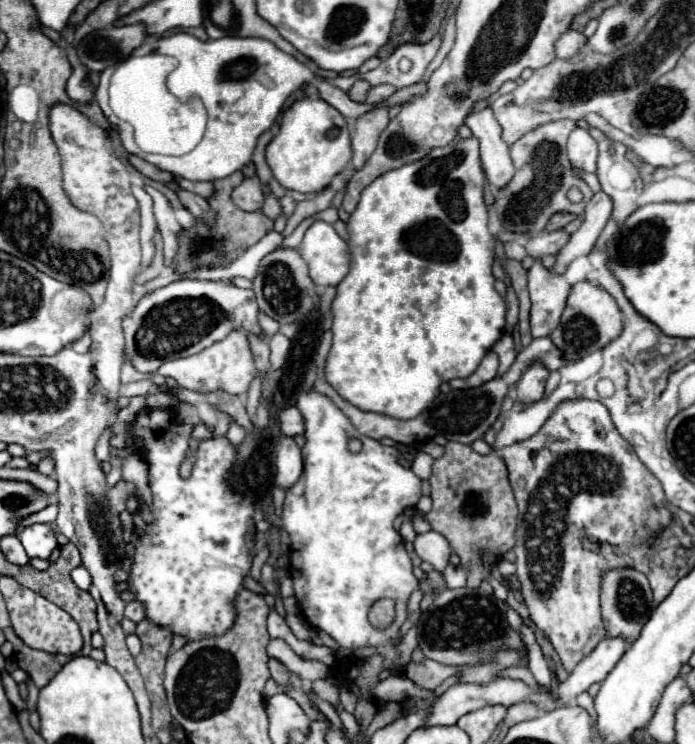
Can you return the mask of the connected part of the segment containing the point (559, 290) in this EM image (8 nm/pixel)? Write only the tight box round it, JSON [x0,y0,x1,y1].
[529,259,571,337]

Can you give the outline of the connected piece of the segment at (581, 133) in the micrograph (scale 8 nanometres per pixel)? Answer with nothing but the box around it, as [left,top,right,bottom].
[567,127,599,173]

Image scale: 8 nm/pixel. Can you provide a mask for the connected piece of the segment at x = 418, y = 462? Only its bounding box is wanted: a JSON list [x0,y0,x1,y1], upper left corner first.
[413,451,433,479]

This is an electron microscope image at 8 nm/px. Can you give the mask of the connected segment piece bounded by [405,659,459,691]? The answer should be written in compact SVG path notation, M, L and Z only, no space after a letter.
M427 659L427 661L423 661L421 665L411 663L411 665L407 667L407 673L405 673L405 675L407 675L415 685L419 685L419 687L423 687L423 689L435 691L447 677L457 675L457 673L459 673L459 667L451 667L451 665L443 665L443 663L437 663L437 661L433 661L433 659Z

